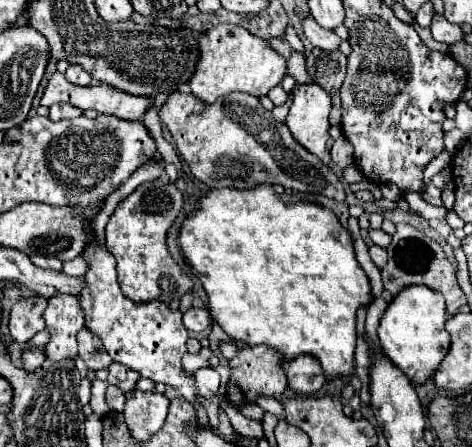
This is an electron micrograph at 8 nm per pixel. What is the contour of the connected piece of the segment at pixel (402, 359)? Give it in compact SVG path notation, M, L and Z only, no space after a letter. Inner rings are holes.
M407 286L387 304L377 332L383 354L397 368L401 368L413 384L423 384L433 376L449 350L449 334L445 330L445 298L427 286Z

